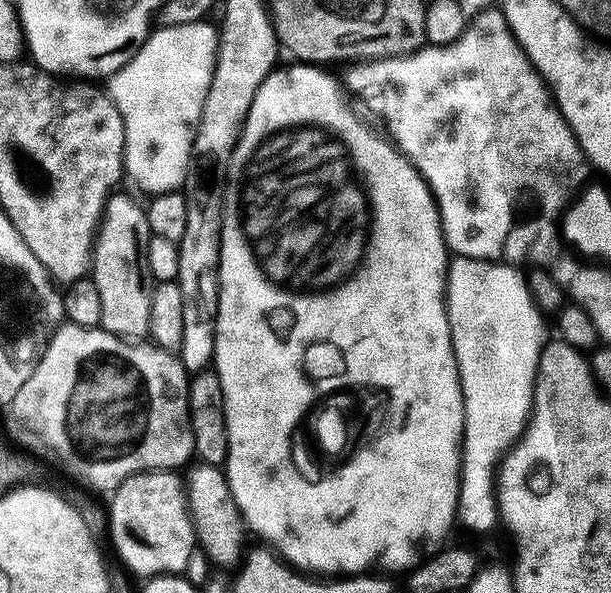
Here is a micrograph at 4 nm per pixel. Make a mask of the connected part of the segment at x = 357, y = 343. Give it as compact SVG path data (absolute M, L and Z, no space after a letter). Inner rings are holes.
M294 65L271 71L270 76L260 85L256 97L252 101L252 109L248 109L246 124L242 126L242 135L238 138L237 150L254 151L250 164L246 167L246 180L242 183L242 200L225 208L222 213L222 244L218 258L218 316L216 317L216 341L214 342L213 370L218 372L220 385L224 393L224 417L228 429L228 453L224 470L226 480L232 489L232 497L242 514L242 521L251 532L254 531L263 539L267 548L273 549L289 566L302 573L317 573L322 577L353 577L371 570L377 559L386 558L386 567L390 571L409 572L417 567L431 553L437 552L446 542L446 534L450 526L455 526L458 513L458 486L462 483L462 434L464 434L464 397L458 376L456 357L452 349L450 326L446 316L446 272L448 270L448 248L442 235L442 218L438 215L438 204L422 175L410 164L410 160L395 149L385 138L377 139L374 135L362 135L360 128L354 124L354 115L346 108L346 99L339 80L322 71L316 65ZM294 443L310 443L306 452L298 451L294 455ZM302 471L326 471L313 479Z

